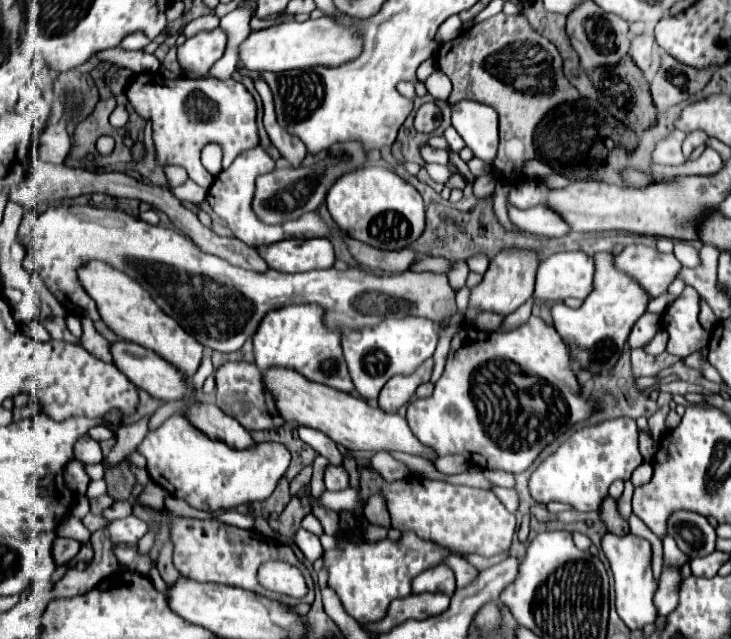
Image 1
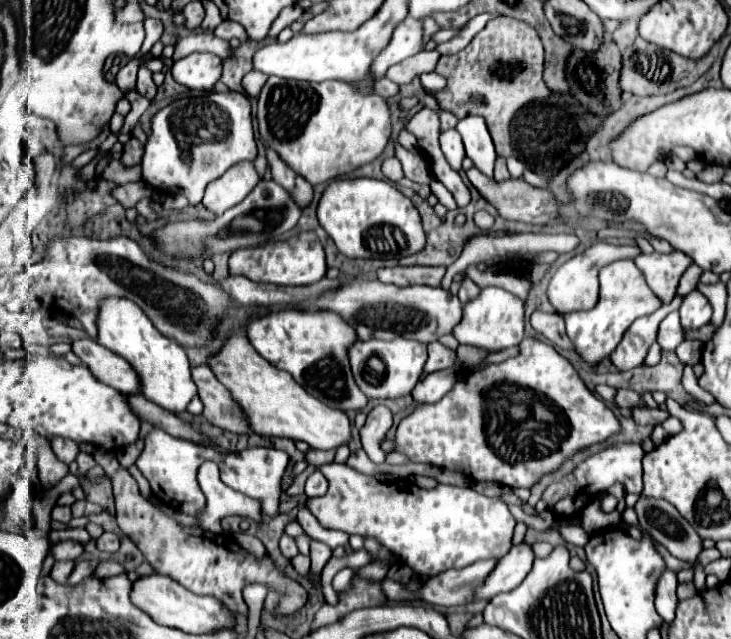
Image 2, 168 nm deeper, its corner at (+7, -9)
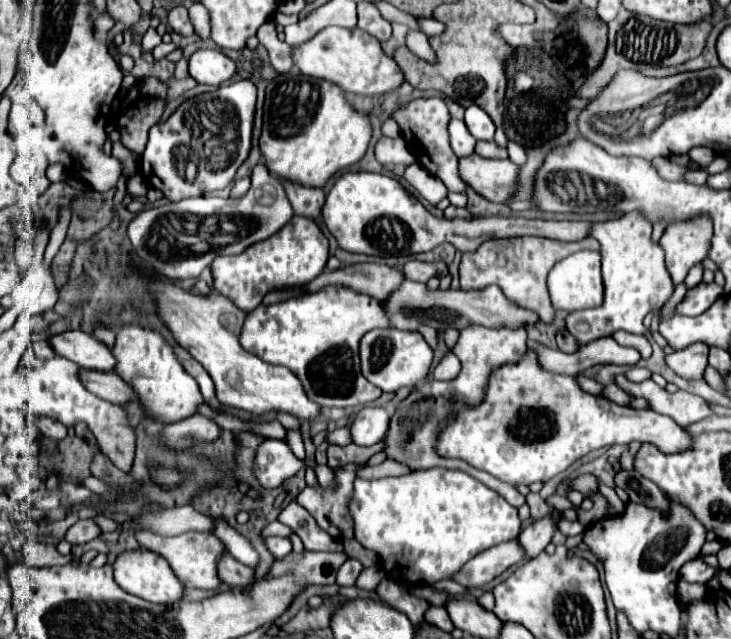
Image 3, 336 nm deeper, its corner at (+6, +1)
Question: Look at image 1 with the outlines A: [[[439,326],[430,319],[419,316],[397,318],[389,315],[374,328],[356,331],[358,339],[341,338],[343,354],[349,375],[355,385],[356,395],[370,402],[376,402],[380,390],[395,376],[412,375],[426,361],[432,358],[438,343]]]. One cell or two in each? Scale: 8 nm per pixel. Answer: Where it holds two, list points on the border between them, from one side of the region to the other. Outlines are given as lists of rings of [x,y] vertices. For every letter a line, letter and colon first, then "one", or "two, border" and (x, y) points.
A: one

